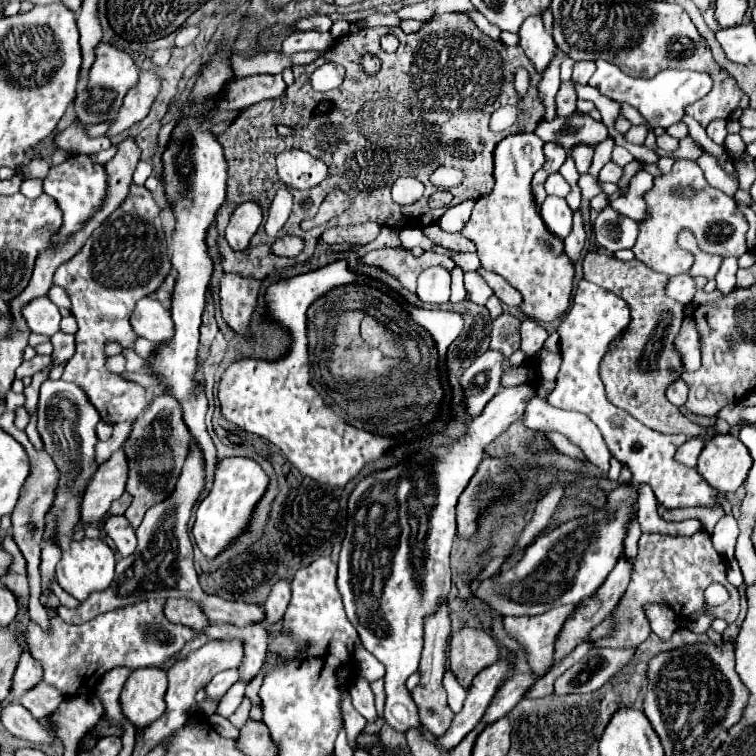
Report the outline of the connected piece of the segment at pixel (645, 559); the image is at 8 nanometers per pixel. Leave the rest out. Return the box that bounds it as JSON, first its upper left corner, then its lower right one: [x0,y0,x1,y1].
[527,531,739,697]

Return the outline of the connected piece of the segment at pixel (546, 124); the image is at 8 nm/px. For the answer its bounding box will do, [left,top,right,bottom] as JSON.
[535,117,607,151]

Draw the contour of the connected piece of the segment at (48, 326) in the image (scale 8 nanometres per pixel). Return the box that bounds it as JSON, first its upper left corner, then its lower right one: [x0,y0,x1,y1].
[23,295,59,335]

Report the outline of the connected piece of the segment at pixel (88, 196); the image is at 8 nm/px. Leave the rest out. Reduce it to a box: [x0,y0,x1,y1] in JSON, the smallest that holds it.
[43,155,107,249]

